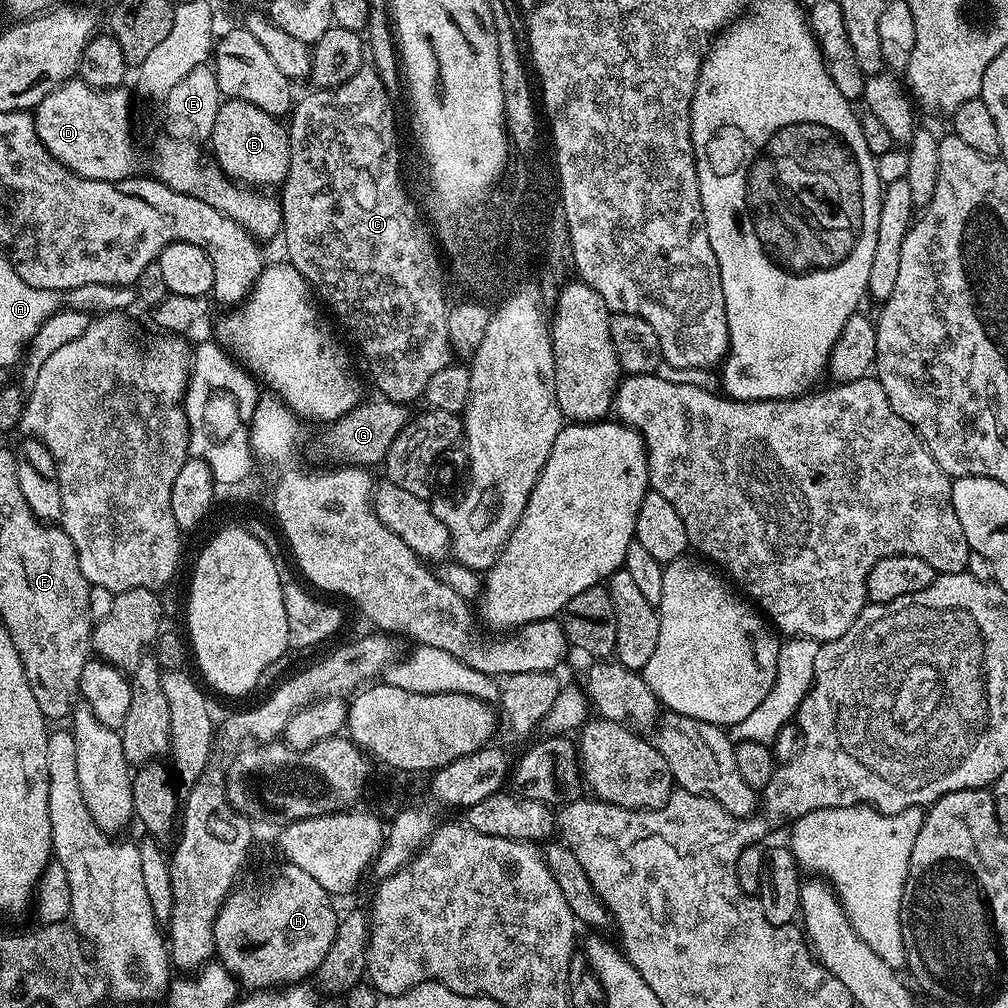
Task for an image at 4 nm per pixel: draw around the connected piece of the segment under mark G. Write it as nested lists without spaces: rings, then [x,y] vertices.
[[[377,395],[376,400],[361,399],[355,408],[327,425],[328,430],[320,438],[320,452],[336,466],[379,465],[390,450],[394,438],[408,425],[409,409],[397,400]]]

